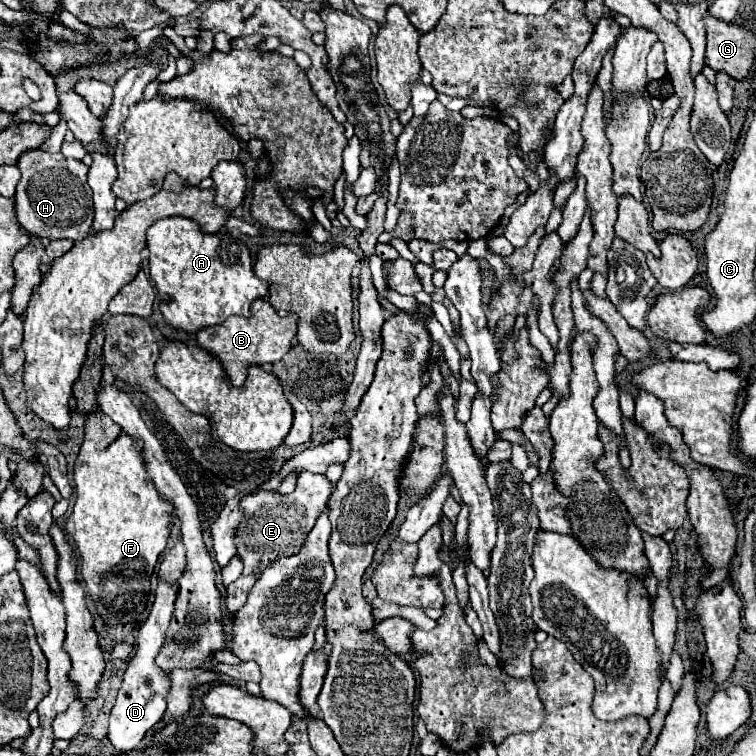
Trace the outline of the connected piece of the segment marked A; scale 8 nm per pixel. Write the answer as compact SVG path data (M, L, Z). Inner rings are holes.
M165 217L147 231L149 277L159 293L159 309L169 325L187 333L219 325L239 315L249 317L253 299L267 297L267 283L253 273L249 249L231 233L205 233L187 217Z

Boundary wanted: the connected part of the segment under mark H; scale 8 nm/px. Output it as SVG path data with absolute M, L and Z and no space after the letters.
M33 149L21 155L17 167L21 169L21 181L15 193L15 211L19 225L25 231L29 231L39 239L47 237L47 239L73 239L73 241L81 241L91 233L93 201L91 201L91 187L87 185L87 171L89 171L87 165L83 165L77 159L67 159L61 153L47 153L41 149Z

